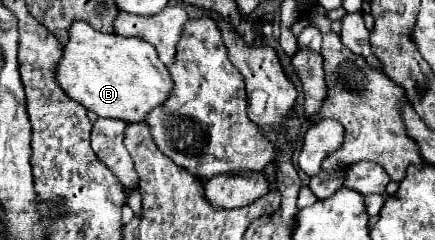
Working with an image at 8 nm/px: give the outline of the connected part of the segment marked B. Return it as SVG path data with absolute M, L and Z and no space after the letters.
M77 21L71 25L69 43L63 47L63 59L57 71L59 85L85 109L99 117L121 119L125 123L145 121L147 115L163 105L173 91L173 79L165 63L157 57L151 43L139 37L103 35L91 25Z

